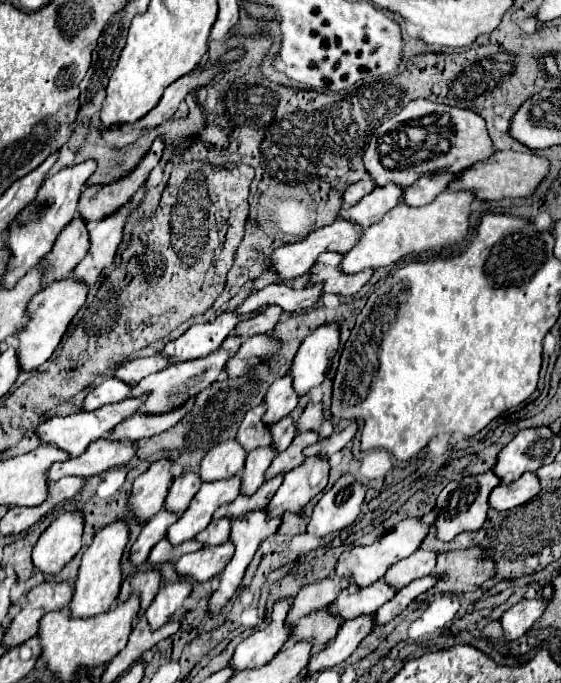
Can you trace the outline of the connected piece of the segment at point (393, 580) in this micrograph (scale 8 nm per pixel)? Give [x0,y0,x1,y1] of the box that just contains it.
[384,550,436,590]

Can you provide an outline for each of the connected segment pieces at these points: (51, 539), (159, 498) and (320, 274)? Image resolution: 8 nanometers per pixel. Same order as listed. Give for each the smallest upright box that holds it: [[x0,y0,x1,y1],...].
[[32,512,84,574],[126,460,170,524],[312,252,374,296]]

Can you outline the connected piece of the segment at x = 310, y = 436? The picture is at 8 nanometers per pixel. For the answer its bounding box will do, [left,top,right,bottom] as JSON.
[266,432,318,480]

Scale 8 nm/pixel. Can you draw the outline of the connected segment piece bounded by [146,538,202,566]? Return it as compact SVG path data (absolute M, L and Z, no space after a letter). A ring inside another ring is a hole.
M164 538L164 540L160 540L160 542L152 548L152 552L150 552L150 556L148 556L146 562L152 564L152 566L156 566L156 564L164 564L164 562L170 562L170 560L180 558L182 554L196 552L196 550L200 550L200 548L202 548L202 544L196 542L196 540L188 540L188 542L180 544L180 546L172 546L172 544Z

